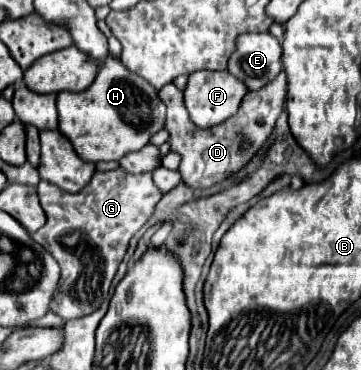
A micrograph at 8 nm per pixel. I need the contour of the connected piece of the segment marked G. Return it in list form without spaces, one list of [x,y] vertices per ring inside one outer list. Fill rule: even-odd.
[[[118,168],[96,172],[90,184],[78,194],[68,194],[42,180],[38,184],[38,196],[48,220],[32,234],[32,240],[44,246],[60,264],[60,288],[56,288],[50,308],[66,322],[88,316],[108,298],[110,282],[132,236],[154,214],[162,194],[158,194],[158,188],[152,182],[152,174],[130,174],[124,168]]]

